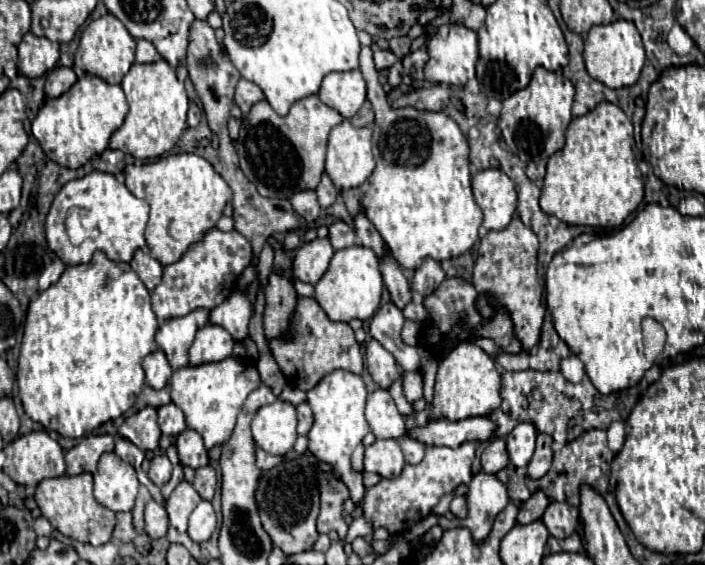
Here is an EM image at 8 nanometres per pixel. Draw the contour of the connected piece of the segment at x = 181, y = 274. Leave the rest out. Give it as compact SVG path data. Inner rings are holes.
M210 229L206 231L204 239L190 245L184 257L172 265L164 267L162 281L156 285L152 295L152 309L160 323L172 317L188 315L194 309L214 309L226 297L236 291L240 273L250 265L252 249L250 243L238 231L220 231Z

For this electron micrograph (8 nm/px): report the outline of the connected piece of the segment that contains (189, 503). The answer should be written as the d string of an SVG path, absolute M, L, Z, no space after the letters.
M182 481L166 501L166 511L168 511L168 517L170 517L170 525L176 527L180 533L184 533L188 529L188 517L200 501L202 499L196 493L196 489L190 483Z

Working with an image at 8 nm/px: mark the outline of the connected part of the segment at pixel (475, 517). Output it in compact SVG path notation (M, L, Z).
M478 473L472 477L468 485L468 517L466 519L440 519L442 529L450 527L468 527L472 531L474 543L482 543L492 531L492 523L496 515L510 503L506 487L494 477L486 473Z

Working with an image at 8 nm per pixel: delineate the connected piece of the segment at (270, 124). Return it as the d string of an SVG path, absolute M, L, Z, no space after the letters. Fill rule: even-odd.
M318 95L298 99L288 115L278 115L270 103L258 101L242 119L236 151L244 175L258 187L264 197L290 199L300 189L316 189L324 173L326 141L332 127L342 121L342 115L324 105Z

